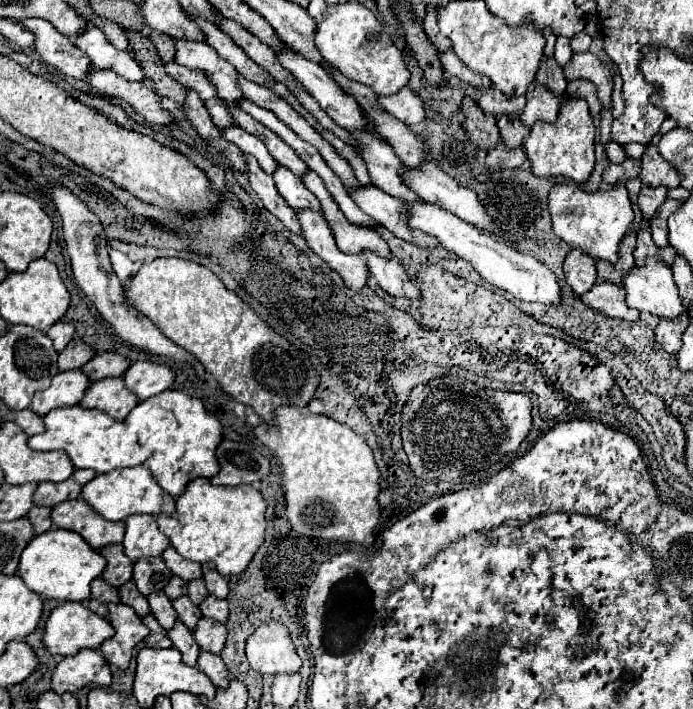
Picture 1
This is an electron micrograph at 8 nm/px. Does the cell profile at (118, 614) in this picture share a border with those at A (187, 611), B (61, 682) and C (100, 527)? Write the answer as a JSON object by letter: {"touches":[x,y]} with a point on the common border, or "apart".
{"A":"apart","B":{"touches":[105,659]},"C":"apart"}

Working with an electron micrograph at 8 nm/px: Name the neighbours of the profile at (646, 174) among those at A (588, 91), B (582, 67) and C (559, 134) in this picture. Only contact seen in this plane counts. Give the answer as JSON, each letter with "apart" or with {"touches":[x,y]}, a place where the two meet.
{"A":"apart","B":"apart","C":"apart"}

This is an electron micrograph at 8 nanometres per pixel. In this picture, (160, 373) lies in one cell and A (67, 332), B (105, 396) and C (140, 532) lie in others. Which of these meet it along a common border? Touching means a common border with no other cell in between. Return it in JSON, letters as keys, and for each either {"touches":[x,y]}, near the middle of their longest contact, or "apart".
{"A":"apart","B":{"touches":[130,389]},"C":"apart"}

